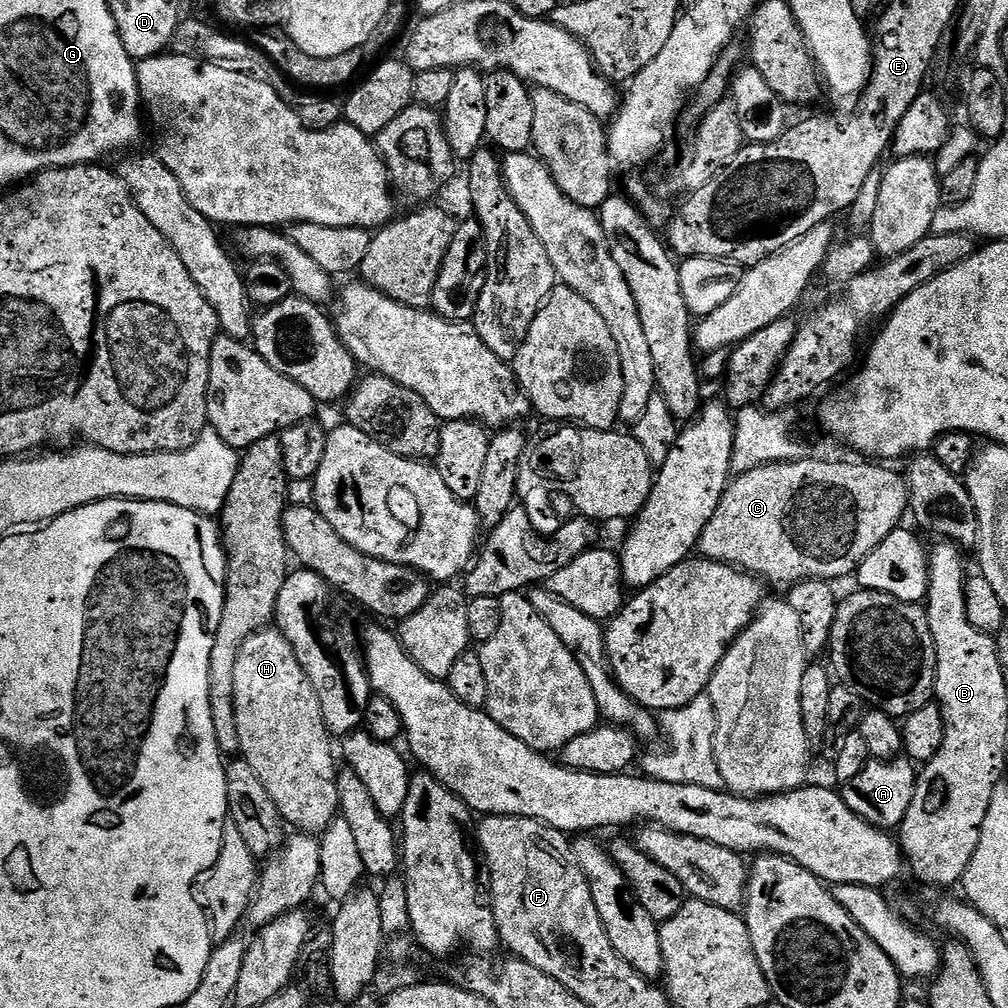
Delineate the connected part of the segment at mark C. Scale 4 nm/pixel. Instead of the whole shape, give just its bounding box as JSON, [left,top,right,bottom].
[699,458,910,586]

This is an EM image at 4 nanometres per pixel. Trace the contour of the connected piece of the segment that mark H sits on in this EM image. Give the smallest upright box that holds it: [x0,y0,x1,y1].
[234,626,340,834]

